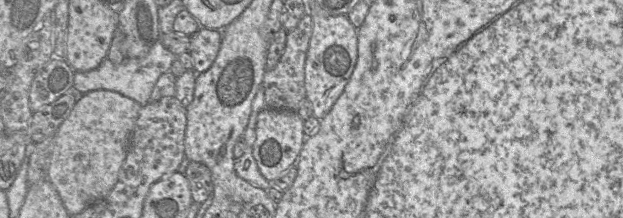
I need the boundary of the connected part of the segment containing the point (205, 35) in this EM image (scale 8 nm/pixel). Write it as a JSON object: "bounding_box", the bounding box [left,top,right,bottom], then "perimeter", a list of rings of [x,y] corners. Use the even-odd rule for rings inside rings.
{"bounding_box":[190,27,223,74],"perimeter":[[[205,27],[193,34],[190,39],[190,54],[193,58],[194,71],[201,74],[214,63],[222,43],[223,30]]]}

